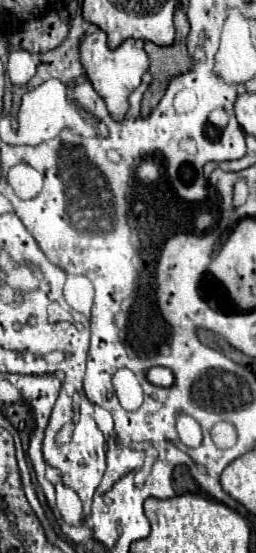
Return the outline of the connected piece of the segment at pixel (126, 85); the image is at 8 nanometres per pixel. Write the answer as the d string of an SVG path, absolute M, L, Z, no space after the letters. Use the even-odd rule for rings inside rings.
M95 30L83 38L79 52L81 52L81 64L85 68L85 74L87 74L89 82L93 84L95 92L105 100L111 118L123 120L123 116L129 108L127 98L141 84L141 78L149 68L149 58L143 50L143 42L141 40L139 42L137 40L125 40L125 44L121 44L119 48L109 50L105 44L105 32Z

